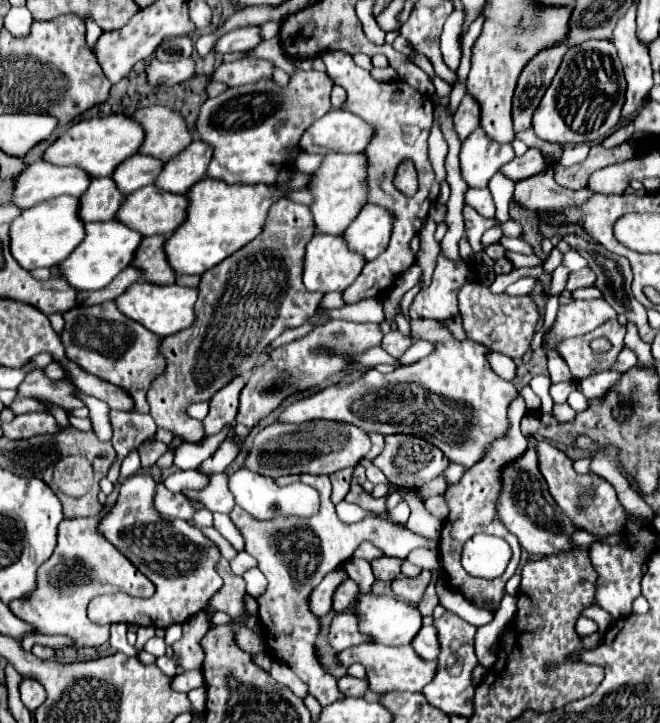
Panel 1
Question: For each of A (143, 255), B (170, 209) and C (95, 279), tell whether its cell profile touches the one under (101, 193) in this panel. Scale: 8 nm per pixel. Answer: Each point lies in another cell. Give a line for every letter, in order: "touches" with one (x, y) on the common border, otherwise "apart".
A: apart
B: touches (120, 206)
C: touches (100, 221)

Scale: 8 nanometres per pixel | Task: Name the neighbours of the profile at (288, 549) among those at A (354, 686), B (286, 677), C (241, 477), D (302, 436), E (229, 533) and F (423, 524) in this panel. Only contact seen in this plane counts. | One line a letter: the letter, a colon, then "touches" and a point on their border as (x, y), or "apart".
A: touches (340, 689)
B: touches (294, 673)
C: touches (287, 516)
D: touches (308, 474)
E: touches (238, 530)
F: touches (420, 534)

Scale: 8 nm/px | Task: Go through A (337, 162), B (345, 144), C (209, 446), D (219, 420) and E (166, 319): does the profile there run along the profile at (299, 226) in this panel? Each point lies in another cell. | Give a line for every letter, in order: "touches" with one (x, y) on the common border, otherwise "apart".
A: touches (313, 218)
B: apart
C: touches (193, 442)
D: touches (225, 384)
E: touches (194, 319)

